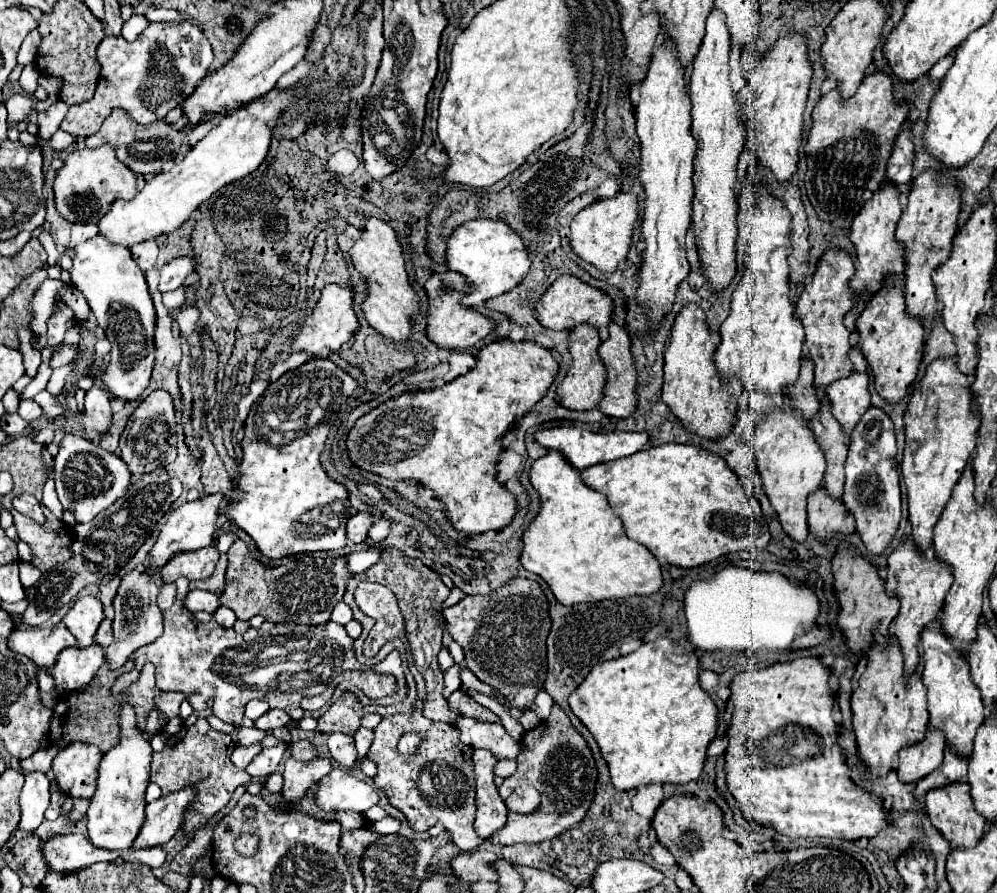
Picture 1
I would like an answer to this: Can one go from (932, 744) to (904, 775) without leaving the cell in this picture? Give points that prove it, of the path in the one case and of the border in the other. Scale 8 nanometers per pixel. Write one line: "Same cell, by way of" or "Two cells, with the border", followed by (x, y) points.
Same cell, by way of (912, 776)

